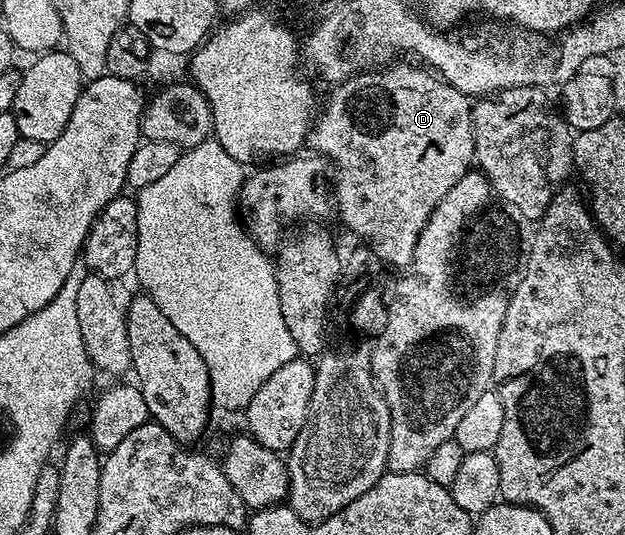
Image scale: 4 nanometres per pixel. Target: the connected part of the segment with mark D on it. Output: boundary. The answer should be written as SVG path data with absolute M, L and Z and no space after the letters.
M392 62L389 63L387 66L380 66L377 67L375 70L369 70L366 72L357 72L354 76L349 76L337 83L335 85L336 88L333 90L332 93L328 96L328 101L323 101L322 104L322 111L317 115L313 125L312 125L312 131L308 133L308 138L306 141L307 147L311 149L315 155L323 158L329 165L332 164L334 167L337 168L336 172L336 185L333 183L330 188L331 195L334 197L334 212L337 212L338 215L340 215L340 220L342 223L345 224L346 227L349 228L350 231L353 232L356 236L361 236L364 240L369 240L370 243L372 243L372 246L370 246L371 251L375 253L377 256L380 255L382 259L385 260L388 264L397 264L398 267L407 269L409 265L411 265L412 259L414 258L414 246L418 242L418 234L422 234L422 226L426 226L426 222L430 218L430 214L434 210L434 206L438 206L438 202L442 202L442 197L445 196L446 193L450 191L450 189L457 184L457 182L464 177L464 175L467 172L473 171L474 168L474 161L476 159L476 155L474 154L474 130L472 129L472 105L473 101L469 99L469 97L466 97L462 95L460 91L458 91L457 88L454 86L450 86L446 83L446 81L440 79L439 76L436 75L435 72L429 70L427 67L421 66L419 63L416 62L408 62L412 64L400 64L401 62Z

